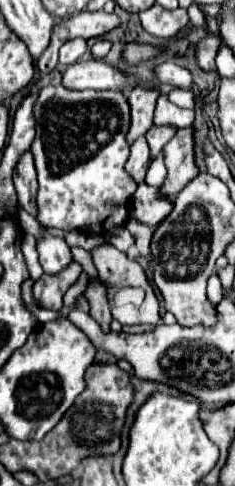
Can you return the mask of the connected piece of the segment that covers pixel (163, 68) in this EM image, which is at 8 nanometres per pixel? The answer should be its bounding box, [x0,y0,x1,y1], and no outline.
[153,61,193,89]

